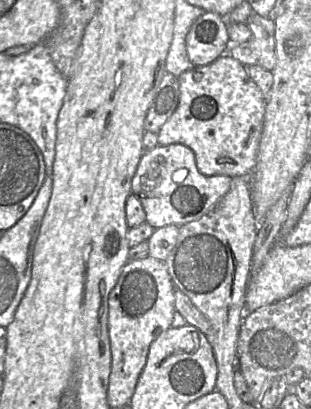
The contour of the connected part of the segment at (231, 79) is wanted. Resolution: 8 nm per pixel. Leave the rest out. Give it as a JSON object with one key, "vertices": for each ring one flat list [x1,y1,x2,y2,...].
{"vertices":[[225,51,224,54,219,56,216,60,207,65,195,66,194,68,187,70,178,76,180,85,180,100,179,105,172,116,163,124,158,133,158,144,183,144,188,146,195,154,196,165,198,170,204,175,227,175,230,177,236,177,241,175,252,175,252,172,256,165,257,153,262,136,264,126,264,116,266,108,266,98,262,94,262,91,258,85,250,78,247,67,241,62,228,56,229,52]]}

